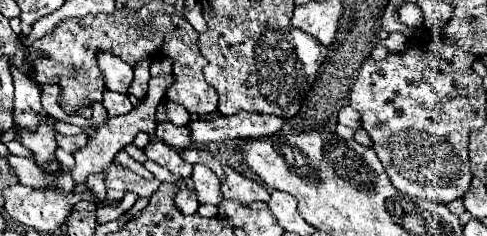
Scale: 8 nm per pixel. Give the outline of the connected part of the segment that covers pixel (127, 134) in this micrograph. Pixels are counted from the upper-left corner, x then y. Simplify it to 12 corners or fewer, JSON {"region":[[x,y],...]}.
{"region":[[173,76],[151,78],[125,116],[109,116],[73,152],[75,184],[99,174],[139,132],[155,134],[155,108]]}

